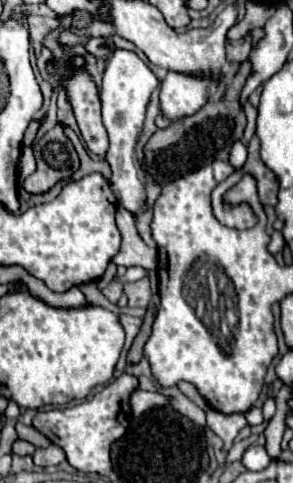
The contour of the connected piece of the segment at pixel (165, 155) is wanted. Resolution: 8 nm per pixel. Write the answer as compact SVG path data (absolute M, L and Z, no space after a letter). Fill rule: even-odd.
M243 61L243 67L239 75L235 77L235 81L229 85L225 99L207 103L199 113L195 113L195 117L185 117L183 121L175 121L167 129L155 131L151 135L151 139L143 147L143 153L145 153L143 171L151 175L155 183L163 187L171 181L177 181L183 175L197 171L199 155L201 155L201 167L215 159L221 159L221 161L229 159L229 151L233 143L243 137L243 129L245 129L245 113L239 107L239 93L249 75L249 69L251 69L249 61Z

